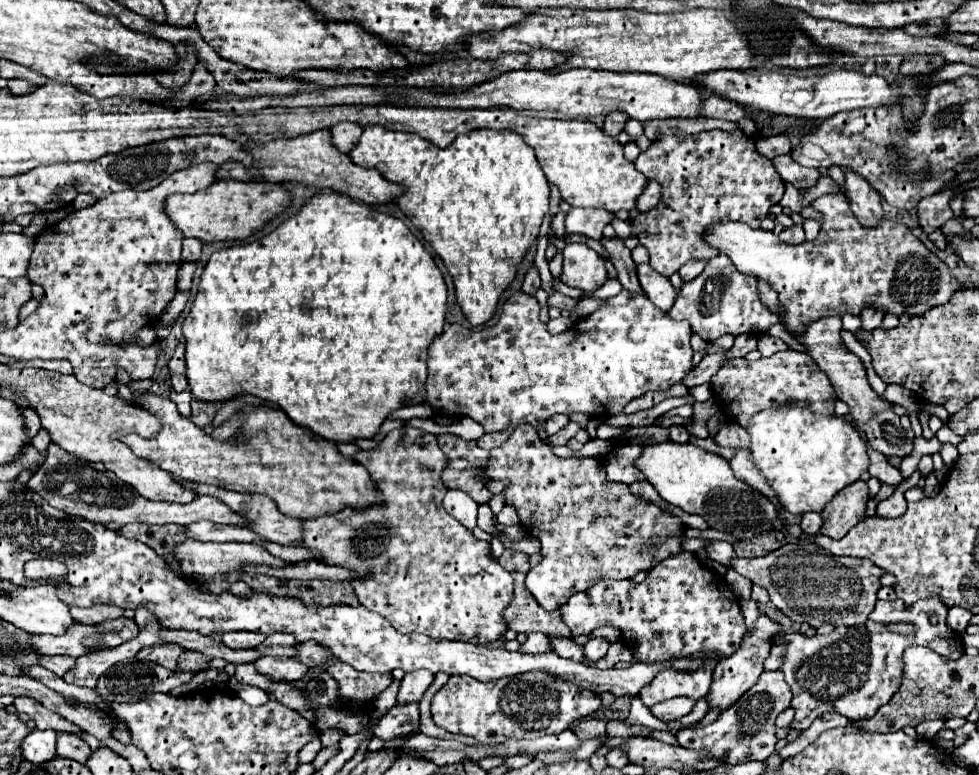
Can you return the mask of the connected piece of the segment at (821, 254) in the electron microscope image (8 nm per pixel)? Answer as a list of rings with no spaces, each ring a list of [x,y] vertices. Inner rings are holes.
[[[844,194],[822,196],[814,200],[812,208],[824,214],[820,234],[816,240],[802,242],[798,246],[784,244],[774,232],[750,228],[744,222],[714,224],[712,228],[708,228],[708,232],[704,232],[704,240],[708,240],[712,248],[716,248],[720,254],[726,254],[740,272],[768,280],[768,284],[778,292],[778,300],[784,310],[782,326],[792,336],[796,336],[796,332],[804,332],[808,324],[826,316],[860,314],[862,308],[866,308],[868,304],[880,308],[882,312],[890,310],[896,316],[900,316],[902,312],[908,312],[910,316],[924,314],[928,308],[948,302],[948,298],[960,288],[960,284],[952,278],[948,266],[942,260],[938,260],[906,226],[898,224],[896,220],[882,218],[880,226],[864,228],[852,214]]]

